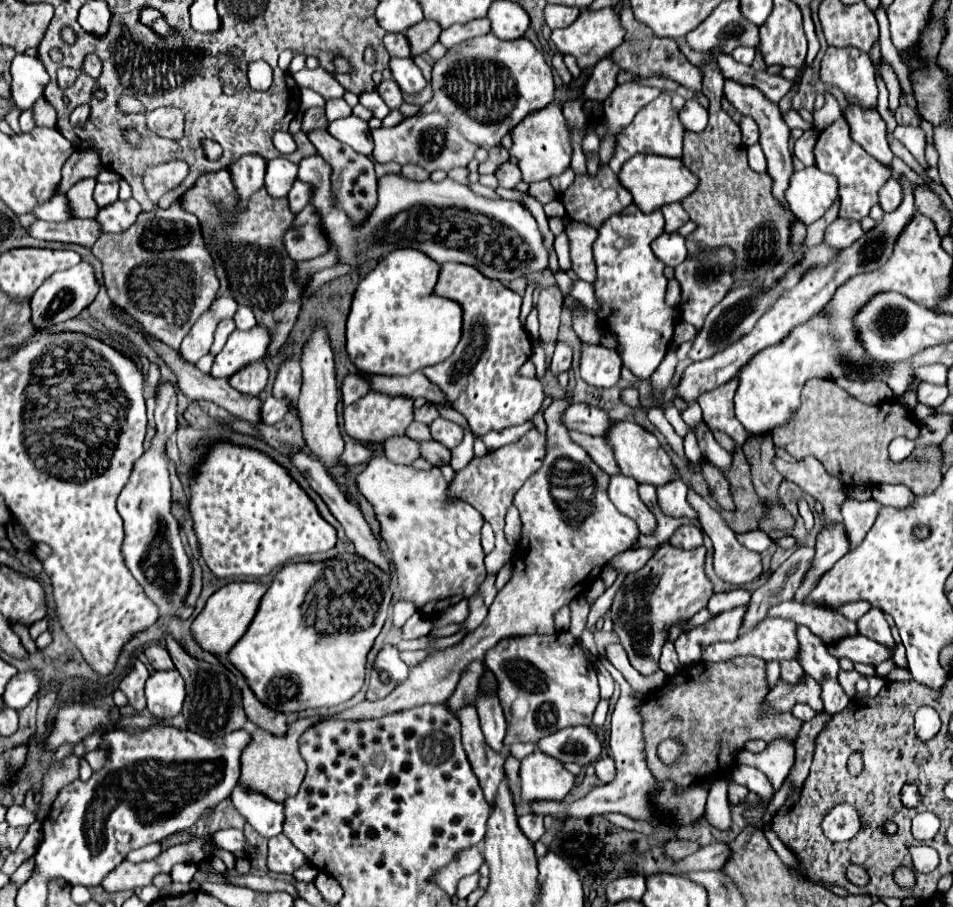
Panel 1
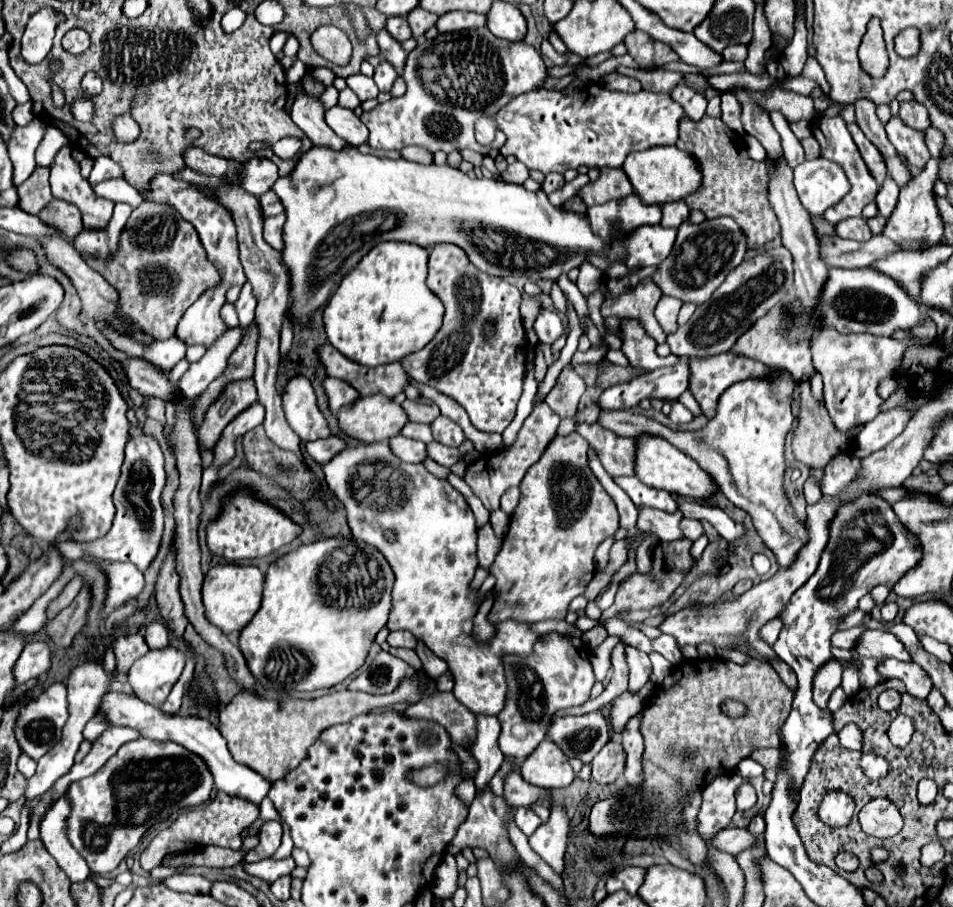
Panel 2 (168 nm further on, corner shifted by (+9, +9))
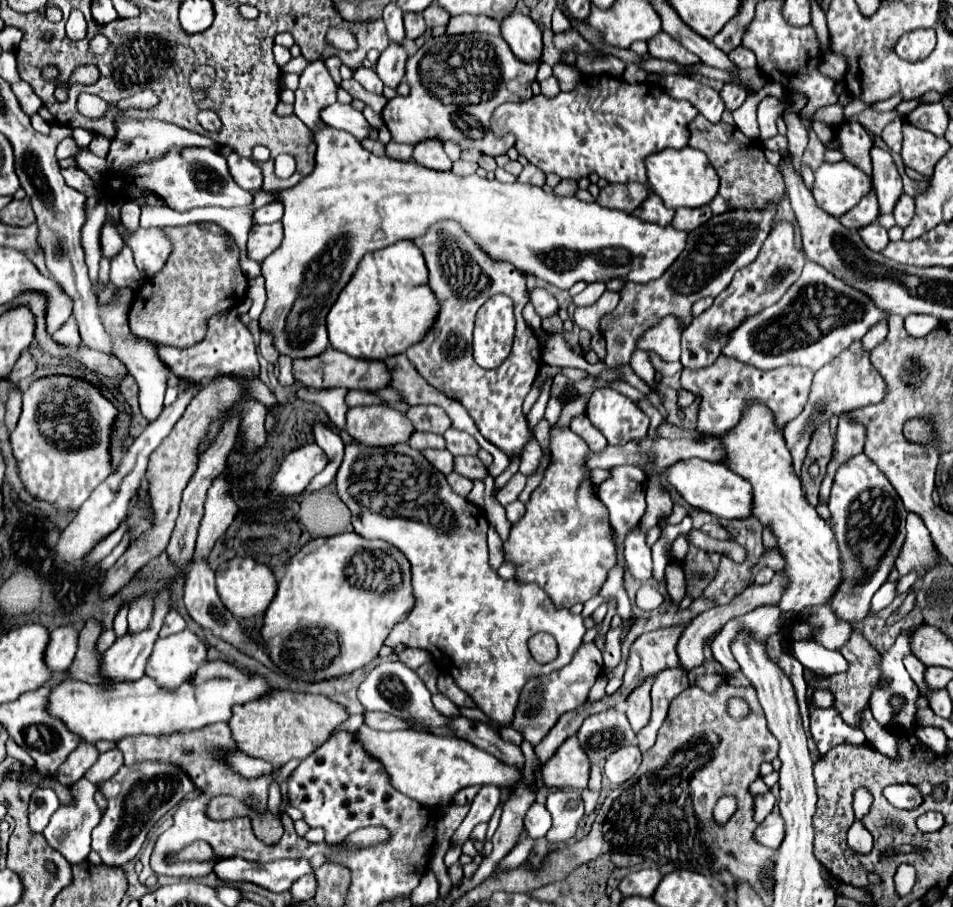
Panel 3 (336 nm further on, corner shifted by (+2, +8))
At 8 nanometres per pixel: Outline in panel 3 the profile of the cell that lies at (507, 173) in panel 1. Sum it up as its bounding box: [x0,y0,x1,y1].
[517,164,545,186]

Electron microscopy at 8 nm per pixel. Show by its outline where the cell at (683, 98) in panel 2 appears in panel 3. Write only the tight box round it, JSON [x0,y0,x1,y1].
[661,76,725,122]

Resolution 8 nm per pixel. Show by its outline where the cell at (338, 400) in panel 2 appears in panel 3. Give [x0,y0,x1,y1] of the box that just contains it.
[296,385,347,430]

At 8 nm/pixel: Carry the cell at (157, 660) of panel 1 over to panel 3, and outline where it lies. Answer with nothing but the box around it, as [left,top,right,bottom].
[159,610,185,636]

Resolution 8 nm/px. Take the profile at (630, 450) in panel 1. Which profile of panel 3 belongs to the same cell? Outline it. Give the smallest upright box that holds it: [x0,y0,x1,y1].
[667,458,753,520]

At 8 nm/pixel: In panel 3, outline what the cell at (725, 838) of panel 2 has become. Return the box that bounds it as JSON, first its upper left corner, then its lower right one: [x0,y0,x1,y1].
[755,814,785,850]

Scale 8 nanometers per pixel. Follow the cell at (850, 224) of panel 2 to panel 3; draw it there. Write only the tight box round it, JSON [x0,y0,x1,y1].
[859,222,889,252]

